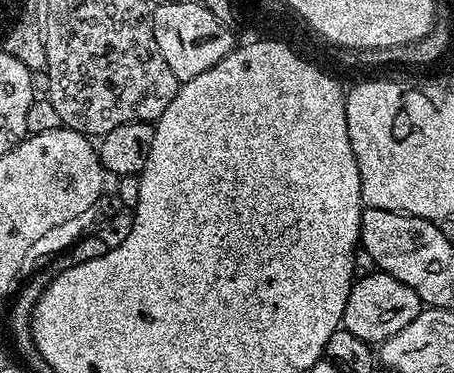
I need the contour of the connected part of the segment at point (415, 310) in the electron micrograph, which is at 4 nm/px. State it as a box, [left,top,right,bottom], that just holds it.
[341,271,423,343]

